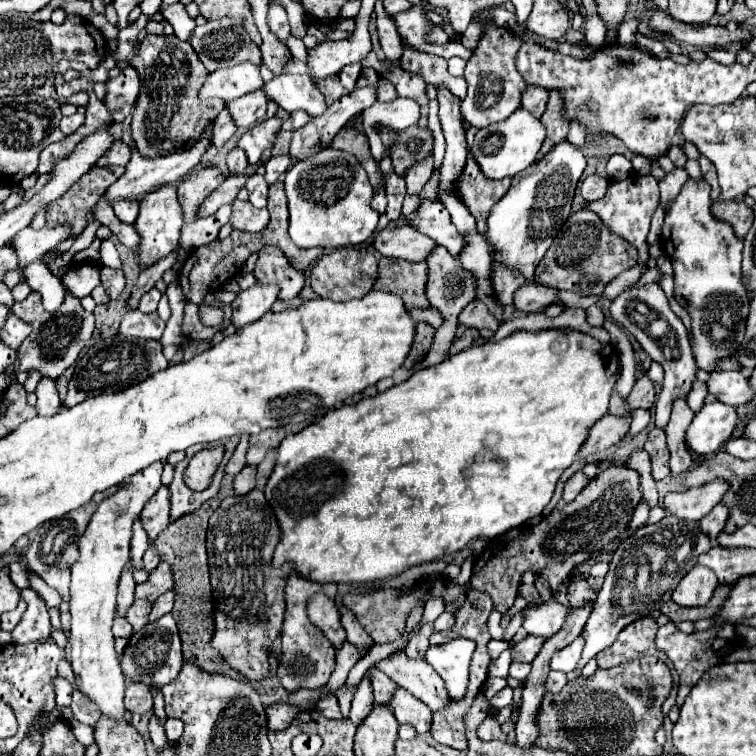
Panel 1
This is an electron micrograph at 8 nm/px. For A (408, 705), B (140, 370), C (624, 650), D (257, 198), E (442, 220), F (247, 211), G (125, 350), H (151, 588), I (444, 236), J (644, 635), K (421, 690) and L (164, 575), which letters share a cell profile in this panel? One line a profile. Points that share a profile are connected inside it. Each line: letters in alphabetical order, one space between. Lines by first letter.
A
B G
C J
D
E I
F
H L
K

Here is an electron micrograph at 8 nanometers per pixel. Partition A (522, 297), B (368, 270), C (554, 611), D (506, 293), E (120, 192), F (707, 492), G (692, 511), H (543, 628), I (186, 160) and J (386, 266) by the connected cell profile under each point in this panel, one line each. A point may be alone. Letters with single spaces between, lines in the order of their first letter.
A
B
C H
D
E I
F G
J

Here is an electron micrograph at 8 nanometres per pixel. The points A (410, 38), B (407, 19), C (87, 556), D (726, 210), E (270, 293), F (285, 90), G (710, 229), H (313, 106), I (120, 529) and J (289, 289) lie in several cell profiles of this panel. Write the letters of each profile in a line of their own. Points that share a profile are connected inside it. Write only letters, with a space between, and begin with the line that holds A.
A B
C I
D
E
F H
G
J

